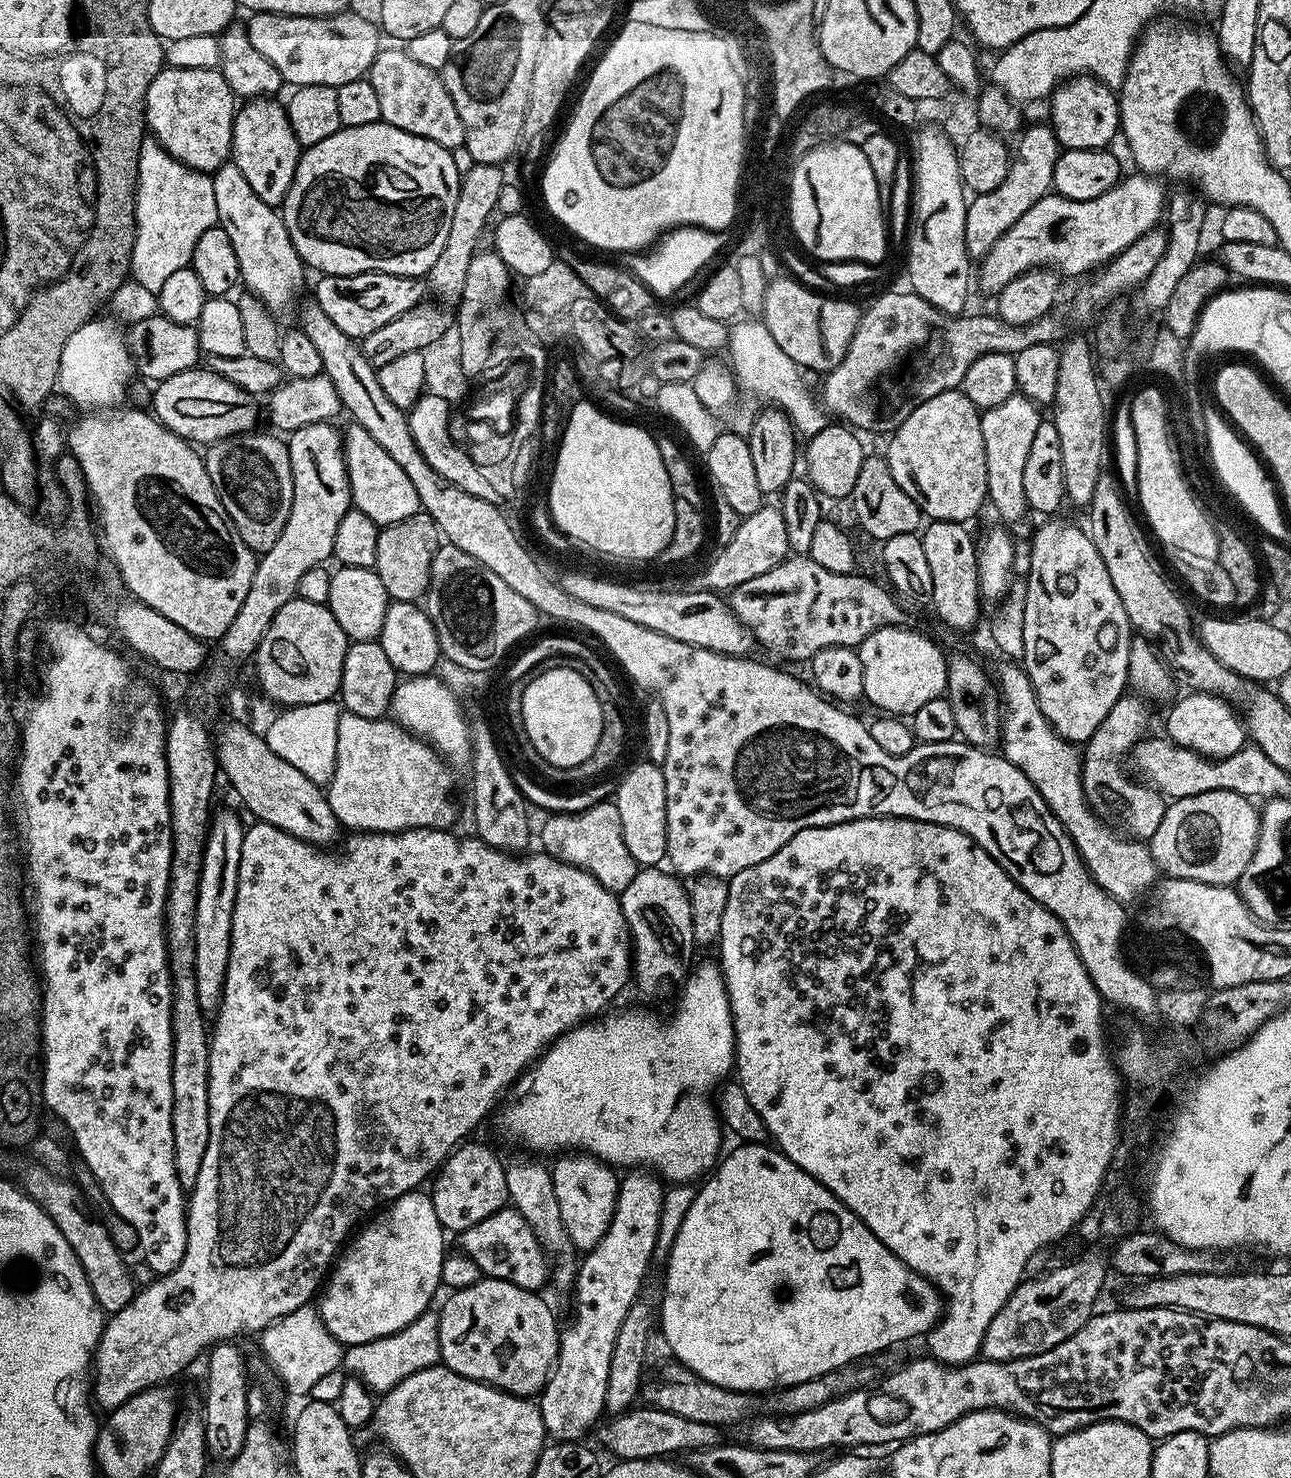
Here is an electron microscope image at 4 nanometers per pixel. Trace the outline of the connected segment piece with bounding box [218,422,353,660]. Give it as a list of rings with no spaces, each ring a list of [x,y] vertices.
[[[332,422],[302,426],[297,432],[291,433],[291,435],[287,437],[286,443],[288,446],[288,453],[290,454],[290,474],[292,475],[292,481],[294,482],[294,498],[292,499],[292,505],[290,506],[290,518],[286,518],[286,526],[282,530],[282,534],[278,534],[278,542],[274,542],[274,546],[270,546],[270,550],[259,557],[256,569],[254,570],[254,578],[250,582],[250,594],[246,594],[246,599],[242,602],[241,609],[239,609],[238,614],[234,616],[234,622],[230,622],[230,626],[218,641],[218,647],[224,651],[224,656],[228,660],[244,660],[247,656],[249,659],[249,657],[255,653],[256,647],[262,642],[266,630],[270,630],[270,622],[274,622],[274,614],[278,614],[278,610],[282,610],[282,606],[286,606],[286,602],[297,599],[296,591],[298,590],[298,582],[302,582],[306,570],[321,567],[321,565],[325,563],[324,559],[329,559],[329,557],[332,556],[332,551],[334,550],[334,534],[338,534],[338,524],[342,522],[342,516],[348,512],[349,508],[353,507],[352,487],[348,481],[348,466],[344,461],[342,432],[339,427],[336,429],[336,426],[337,425]]]

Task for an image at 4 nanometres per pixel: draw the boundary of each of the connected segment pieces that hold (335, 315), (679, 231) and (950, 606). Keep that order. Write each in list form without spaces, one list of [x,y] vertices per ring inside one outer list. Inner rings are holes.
[[[364,272],[354,276],[325,276],[316,286],[315,303],[343,333],[355,340],[378,330],[394,318],[417,305],[428,294],[423,279],[413,276],[390,275],[385,272]]]
[[[675,228],[659,241],[656,249],[627,255],[624,264],[655,297],[666,298],[686,285],[725,246],[727,236],[722,230]]]
[[[932,520],[929,528],[923,529],[920,541],[922,550],[926,553],[926,562],[930,565],[930,582],[934,585],[930,608],[936,611],[936,616],[948,628],[953,628],[956,632],[968,632],[980,620],[980,583],[978,582],[978,562],[976,554],[978,551],[977,541],[972,540],[968,533],[969,525],[958,520]]]

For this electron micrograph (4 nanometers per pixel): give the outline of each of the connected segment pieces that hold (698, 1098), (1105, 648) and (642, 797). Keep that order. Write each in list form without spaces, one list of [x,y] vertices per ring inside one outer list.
[[[697,963],[685,978],[678,992],[680,1001],[676,1004],[676,1013],[673,1014],[672,1020],[666,1021],[665,1024],[652,1012],[643,1012],[640,1008],[632,1008],[629,1012],[616,1012],[613,1016],[605,1015],[603,1018],[593,1018],[580,1024],[577,1028],[563,1032],[554,1043],[549,1044],[544,1050],[544,1055],[532,1065],[530,1070],[525,1071],[514,1085],[516,1097],[509,1102],[508,1109],[504,1112],[504,1124],[508,1127],[509,1134],[516,1140],[524,1140],[528,1145],[534,1146],[538,1152],[564,1154],[569,1150],[575,1150],[580,1154],[597,1156],[599,1160],[612,1165],[617,1170],[651,1170],[663,1177],[665,1181],[670,1180],[668,1182],[673,1185],[687,1185],[689,1182],[699,1181],[705,1175],[704,1168],[715,1169],[722,1156],[722,1151],[720,1152],[722,1121],[712,1095],[717,1091],[721,1081],[733,1071],[736,1059],[736,1031],[732,1025],[728,991],[724,985],[724,976],[720,972],[719,963],[699,964]]]
[[[1044,522],[1044,525],[1040,529],[1033,531],[1030,536],[1030,541],[1032,540],[1032,553],[1029,554],[1028,560],[1032,563],[1032,569],[1028,572],[1028,580],[1024,584],[1024,589],[1026,590],[1026,610],[1024,611],[1024,621],[1022,622],[1022,650],[1024,655],[1022,657],[1022,667],[1024,673],[1028,675],[1030,682],[1034,688],[1034,694],[1037,698],[1037,704],[1042,710],[1042,714],[1046,718],[1046,722],[1050,722],[1050,726],[1059,736],[1064,740],[1069,740],[1071,744],[1077,746],[1087,745],[1088,740],[1094,734],[1094,730],[1098,730],[1098,726],[1102,726],[1102,718],[1106,718],[1106,714],[1110,714],[1110,710],[1114,710],[1114,702],[1118,702],[1120,697],[1125,695],[1126,689],[1129,687],[1128,682],[1128,662],[1130,656],[1130,650],[1132,649],[1132,641],[1134,639],[1134,629],[1132,624],[1128,620],[1128,615],[1126,610],[1122,606],[1122,598],[1118,598],[1118,590],[1114,590],[1114,582],[1110,582],[1110,574],[1106,571],[1106,566],[1102,563],[1102,557],[1099,556],[1098,550],[1094,550],[1094,542],[1088,536],[1087,531],[1083,527],[1075,528],[1072,524],[1048,524],[1052,522]]]
[[[651,762],[636,764],[620,780],[616,788],[614,802],[618,806],[618,814],[622,818],[622,838],[626,838],[626,850],[630,850],[630,858],[634,858],[637,866],[660,866],[665,863],[666,850],[666,782],[661,765]]]

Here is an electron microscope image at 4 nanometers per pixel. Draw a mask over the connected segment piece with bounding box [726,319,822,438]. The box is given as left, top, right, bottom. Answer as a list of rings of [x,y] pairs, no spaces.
[[[759,319],[743,320],[731,325],[726,349],[726,356],[737,385],[743,391],[745,388],[756,396],[765,396],[768,402],[779,406],[788,415],[788,419],[792,421],[801,437],[810,438],[818,434],[822,426],[822,408],[817,397],[813,393],[812,396],[808,393],[808,388],[804,385],[804,376],[808,383],[816,386],[821,383],[821,375],[817,372],[808,372],[805,375],[800,365],[782,351],[782,346],[778,346],[778,342],[774,342],[774,334],[770,334],[770,330]]]

